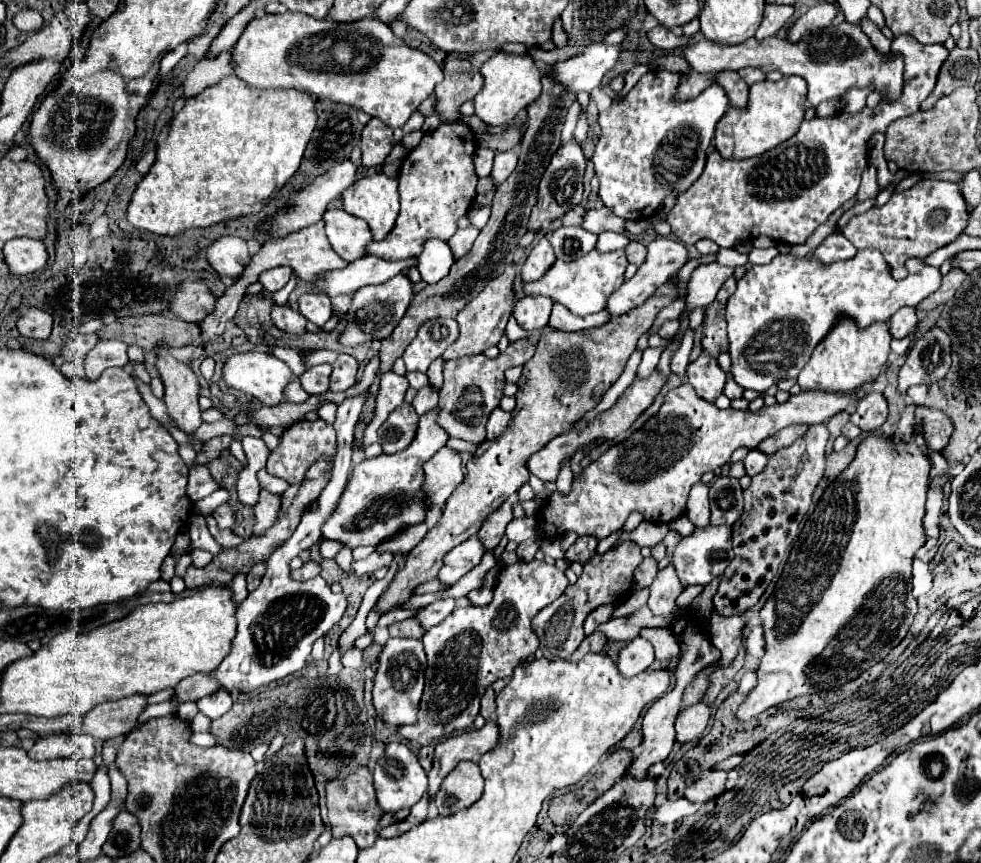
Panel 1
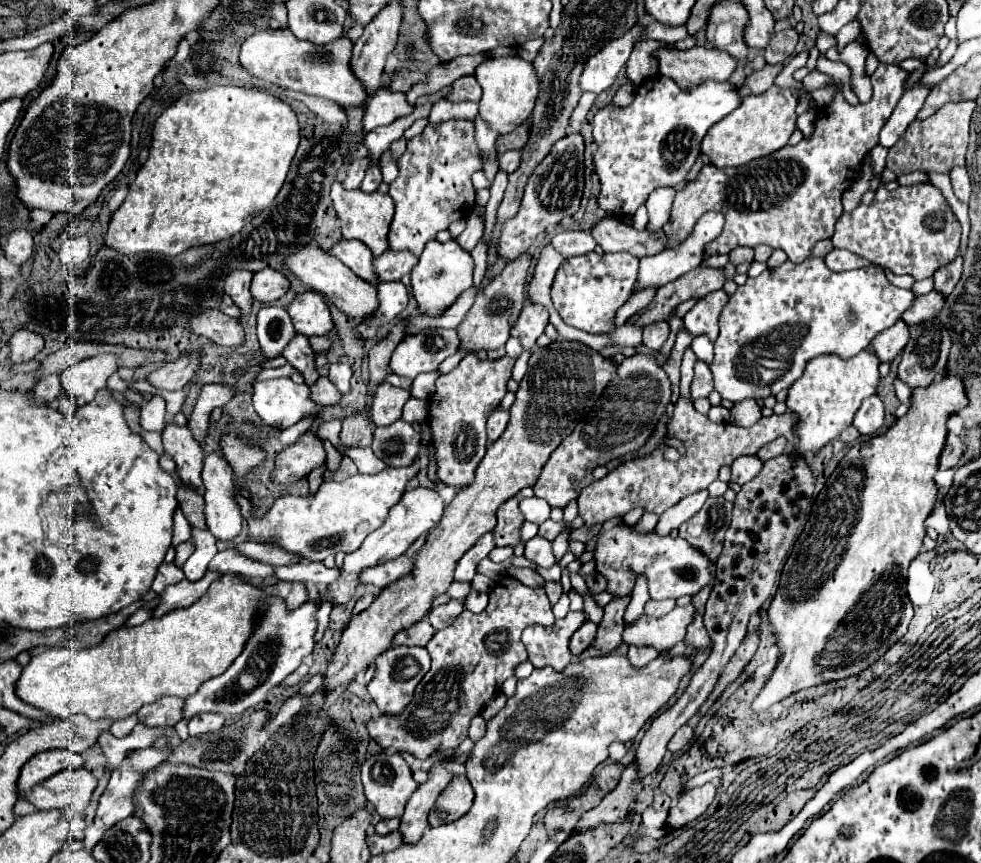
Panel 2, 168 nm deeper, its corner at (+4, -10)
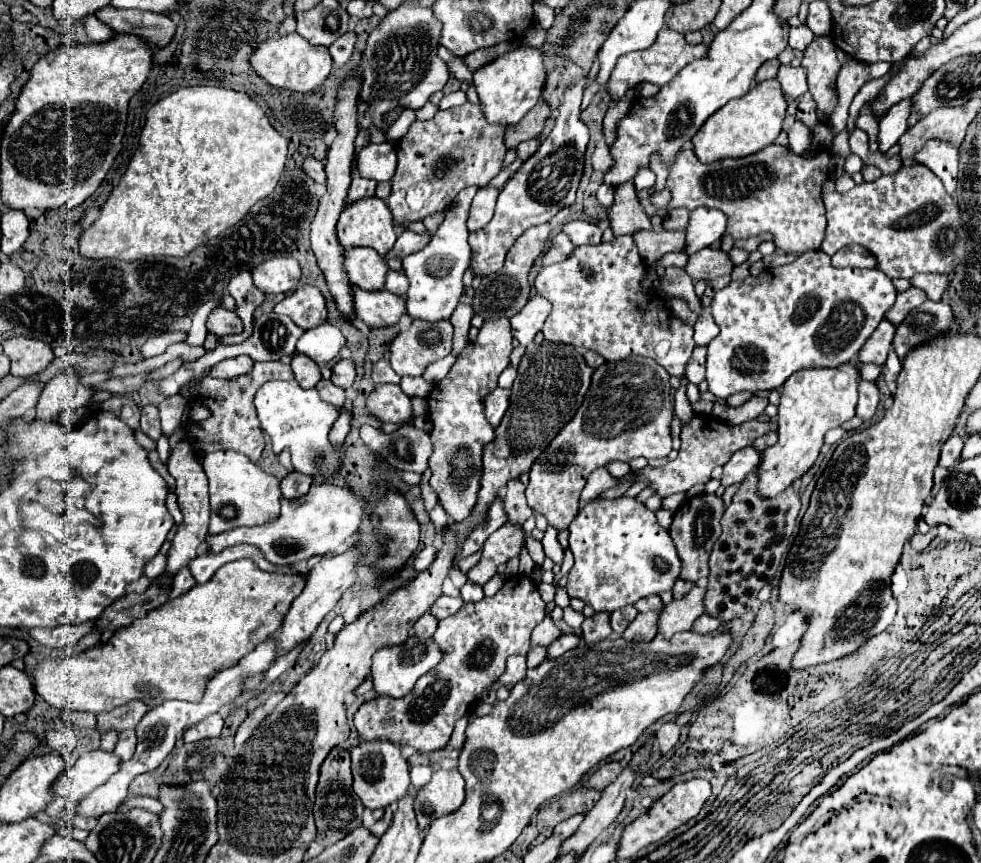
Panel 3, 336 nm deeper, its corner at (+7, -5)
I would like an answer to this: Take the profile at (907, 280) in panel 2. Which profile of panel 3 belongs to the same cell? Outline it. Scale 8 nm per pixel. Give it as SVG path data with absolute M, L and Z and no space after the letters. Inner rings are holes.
M847 246L831 256L831 264L837 268L845 268L845 266L877 268L877 258L871 252L863 250L861 246Z

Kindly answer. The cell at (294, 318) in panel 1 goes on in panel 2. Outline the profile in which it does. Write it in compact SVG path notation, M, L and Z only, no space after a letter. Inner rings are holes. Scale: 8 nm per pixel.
M300 333L294 335L294 339L290 341L290 345L286 347L284 351L284 359L296 369L302 373L304 377L304 383L308 387L312 387L316 383L316 379L320 377L318 375L318 369L316 369L316 363L314 363L314 355L310 351L310 345L308 345L308 339Z

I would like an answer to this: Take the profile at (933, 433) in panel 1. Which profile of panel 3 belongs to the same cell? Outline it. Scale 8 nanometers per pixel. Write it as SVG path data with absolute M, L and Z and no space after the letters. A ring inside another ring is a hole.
M951 436L945 444L943 444L943 450L941 450L941 460L939 460L939 466L945 466L945 468L951 468L961 456L961 448L963 448L963 438L961 436Z

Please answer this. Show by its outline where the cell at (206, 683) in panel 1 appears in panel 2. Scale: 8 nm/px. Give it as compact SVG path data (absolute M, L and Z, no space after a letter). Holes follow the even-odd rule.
M164 697L152 705L140 707L136 711L138 721L144 723L146 727L164 727L166 723L178 723L180 715L182 715L182 705L184 699L176 699L176 697Z

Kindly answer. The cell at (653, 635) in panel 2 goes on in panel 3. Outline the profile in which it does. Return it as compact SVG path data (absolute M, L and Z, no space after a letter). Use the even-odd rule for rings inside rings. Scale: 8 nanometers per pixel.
M695 586L681 600L673 600L671 604L667 604L659 614L657 632L663 634L665 638L671 638L677 632L691 630L693 622L705 612L703 598L705 598L705 588Z

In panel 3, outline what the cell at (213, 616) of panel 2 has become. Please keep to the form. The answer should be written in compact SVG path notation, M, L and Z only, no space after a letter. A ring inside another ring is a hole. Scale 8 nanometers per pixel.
M251 560L229 562L203 586L193 586L189 592L165 602L139 622L133 622L133 626L119 628L109 642L97 644L75 656L63 654L59 658L41 660L33 668L35 692L59 710L85 710L91 714L113 710L131 700L143 700L147 706L159 706L171 698L195 702L203 696L203 686L211 674L235 666L239 658L255 648L255 642L263 642L267 634L275 634L281 628L291 602L303 586L303 576L273 576L263 570L259 572Z

